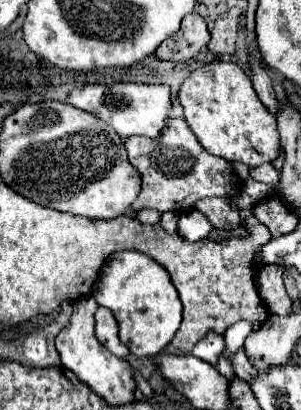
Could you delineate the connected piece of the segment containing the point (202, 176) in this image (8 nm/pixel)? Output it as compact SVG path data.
M165 119L165 127L163 127L163 131L161 131L161 135L157 139L135 135L135 137L127 137L123 141L123 145L127 147L129 163L141 173L141 193L131 203L133 211L141 211L145 207L157 209L159 213L165 213L165 211L191 211L195 207L195 203L199 199L203 199L203 197L233 197L243 187L243 181L233 171L233 167L225 159L207 153L197 143L195 135L191 133L191 129L187 127L187 123L183 119Z

